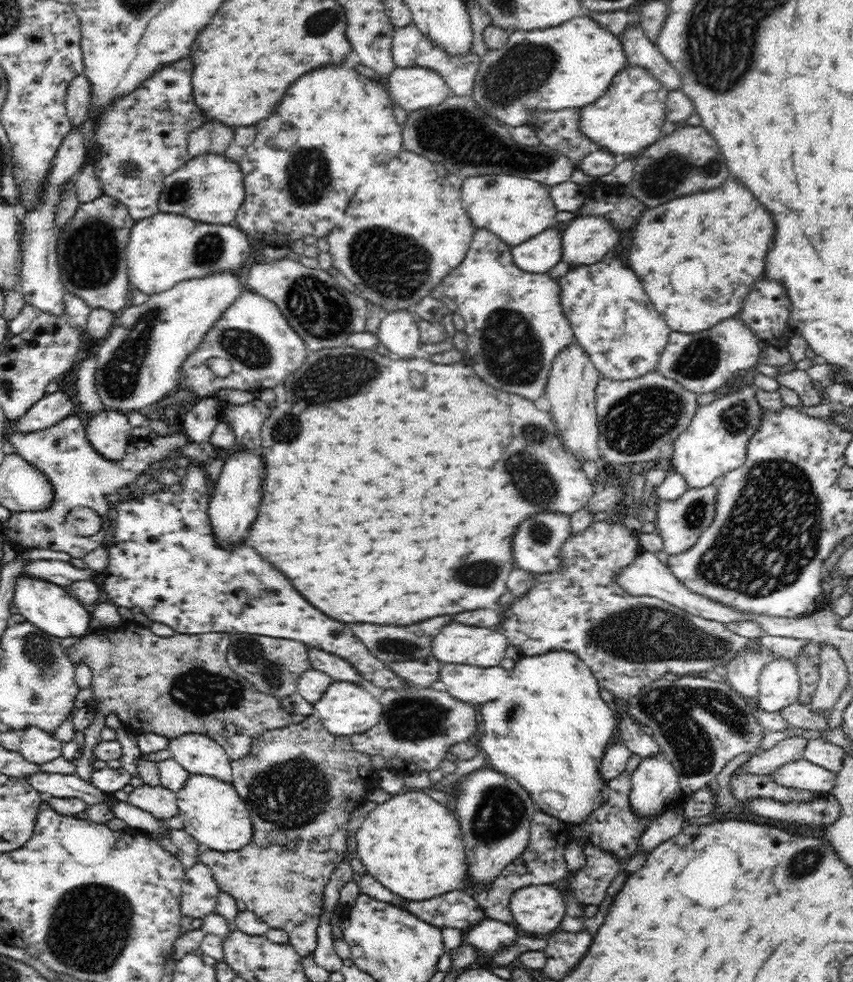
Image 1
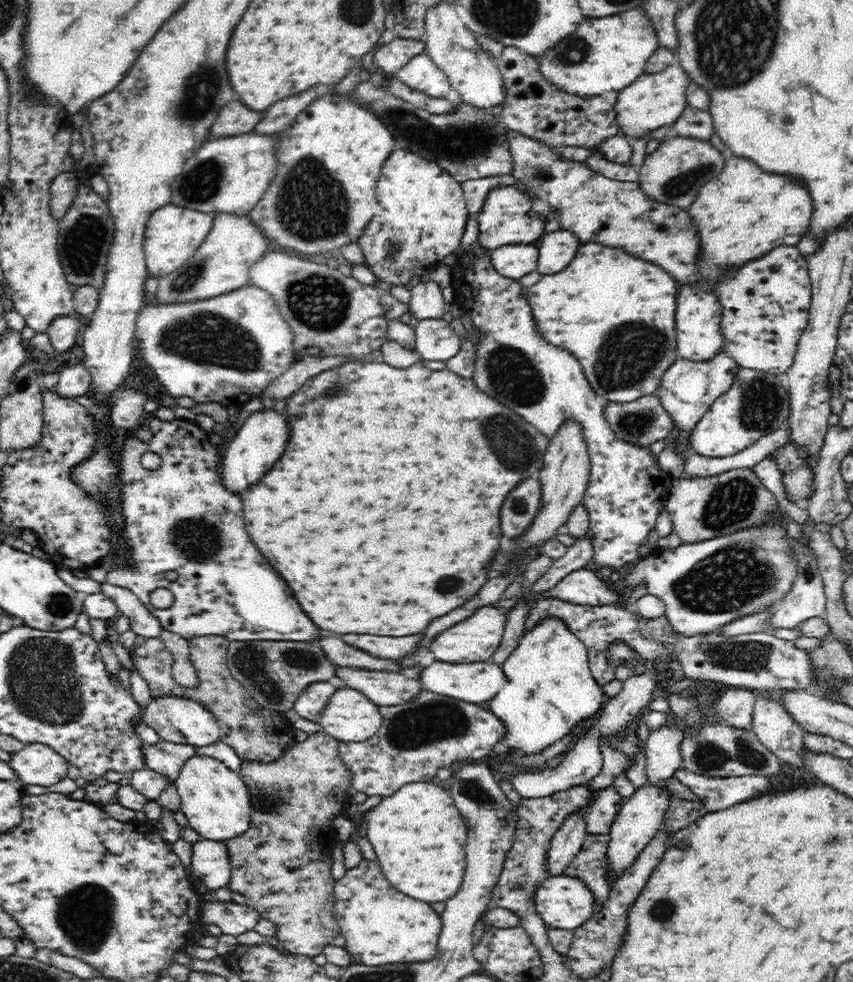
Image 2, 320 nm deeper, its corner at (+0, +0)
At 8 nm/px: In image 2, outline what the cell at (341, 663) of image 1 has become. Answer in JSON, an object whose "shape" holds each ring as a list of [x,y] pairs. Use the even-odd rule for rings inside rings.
{"shape":[[[337,667],[335,679],[359,690],[379,708],[407,704],[424,691],[418,678],[406,673]]]}

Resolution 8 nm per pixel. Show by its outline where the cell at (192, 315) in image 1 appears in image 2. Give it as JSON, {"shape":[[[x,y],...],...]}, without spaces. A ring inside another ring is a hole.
{"shape":[[[212,213],[213,226],[202,240],[198,250],[189,262],[170,275],[159,279],[153,300],[163,302],[190,302],[214,298],[246,286],[249,282],[251,266],[260,260],[268,250],[269,240],[262,230],[252,221],[249,213]]]}

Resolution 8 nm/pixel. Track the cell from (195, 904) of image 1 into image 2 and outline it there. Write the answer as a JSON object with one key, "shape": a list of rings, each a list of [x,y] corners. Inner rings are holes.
{"shape":[[[201,839],[192,844],[191,869],[212,891],[228,886],[231,864],[224,841]]]}

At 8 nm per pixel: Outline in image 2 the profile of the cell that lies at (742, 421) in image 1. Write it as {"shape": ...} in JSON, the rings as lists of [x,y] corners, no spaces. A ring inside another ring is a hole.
{"shape":[[[740,367],[730,388],[718,396],[694,427],[691,434],[693,452],[708,458],[732,456],[766,434],[788,429],[789,408],[789,392],[783,377]]]}

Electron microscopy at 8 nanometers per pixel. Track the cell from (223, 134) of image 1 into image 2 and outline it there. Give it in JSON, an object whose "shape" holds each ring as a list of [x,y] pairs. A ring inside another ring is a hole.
{"shape":[[[240,100],[228,102],[219,112],[217,120],[211,126],[213,138],[255,130],[257,122],[265,115],[265,111],[252,110],[249,106],[244,106]]]}

